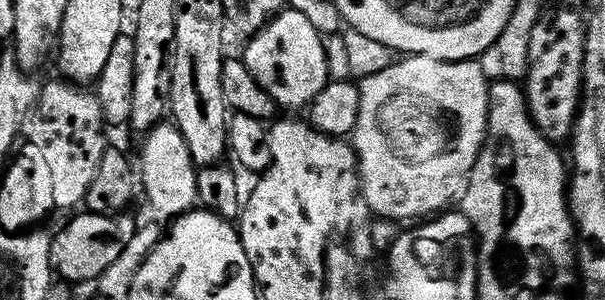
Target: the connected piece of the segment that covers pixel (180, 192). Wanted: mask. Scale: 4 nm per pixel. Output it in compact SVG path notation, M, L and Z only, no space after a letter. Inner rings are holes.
M162 121L144 136L145 148L141 151L141 163L145 168L140 168L139 183L143 188L143 195L149 198L149 203L153 206L153 211L157 215L162 215L168 221L176 220L182 215L189 214L198 206L197 175L198 168L193 162L191 153L187 149L187 141L183 141L183 133L172 121Z

